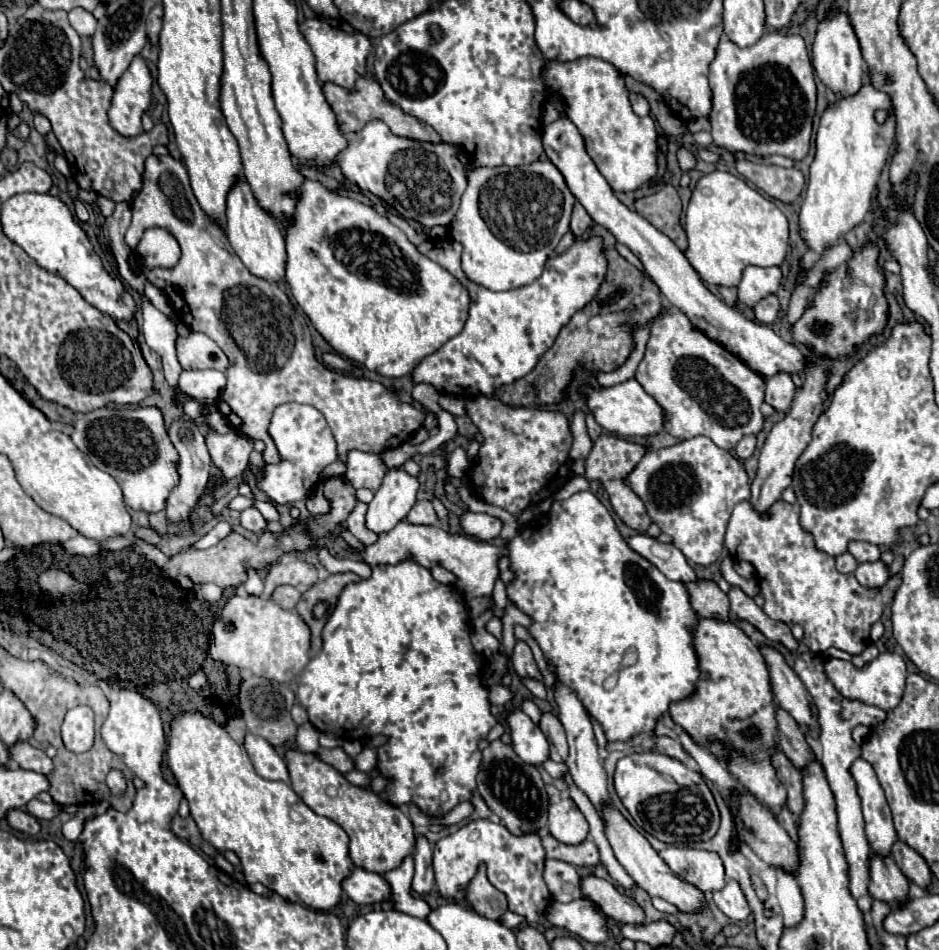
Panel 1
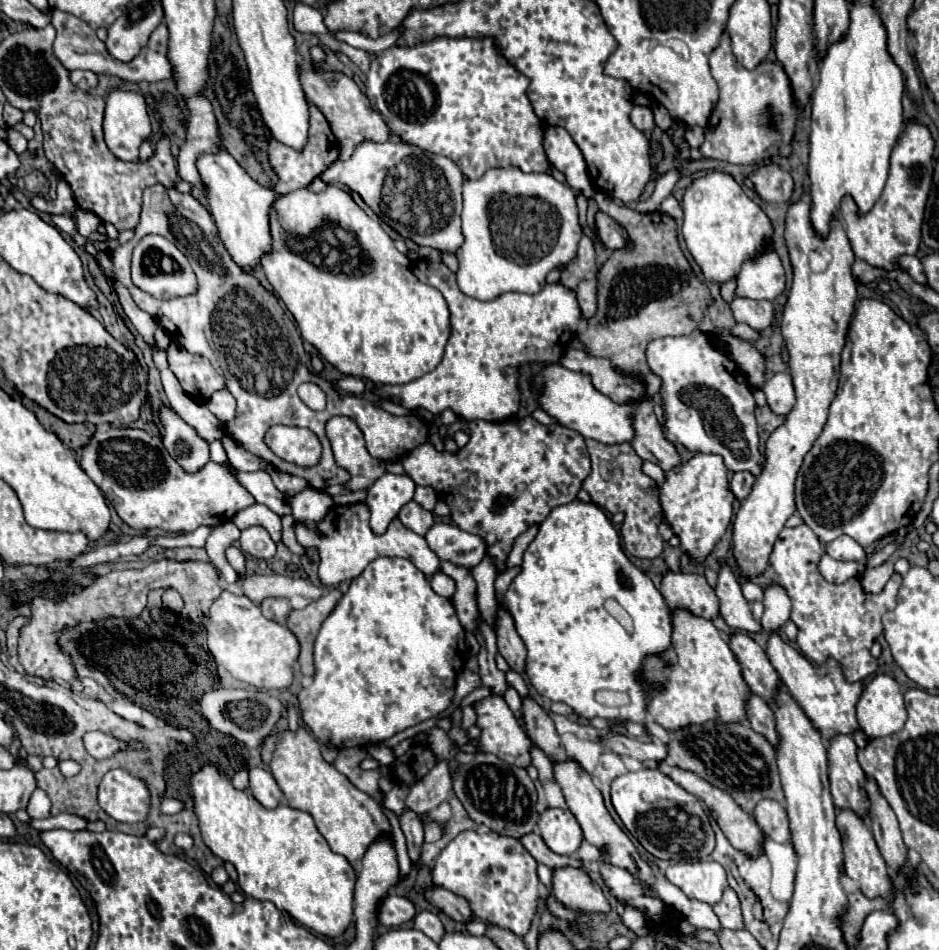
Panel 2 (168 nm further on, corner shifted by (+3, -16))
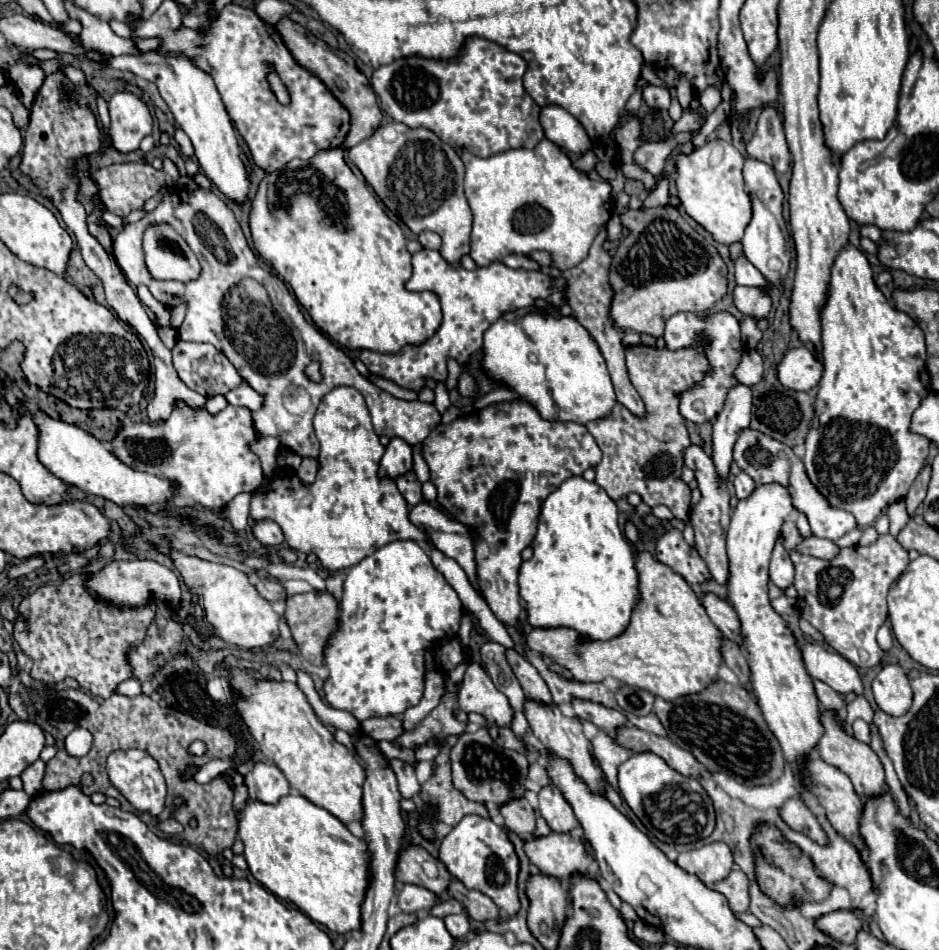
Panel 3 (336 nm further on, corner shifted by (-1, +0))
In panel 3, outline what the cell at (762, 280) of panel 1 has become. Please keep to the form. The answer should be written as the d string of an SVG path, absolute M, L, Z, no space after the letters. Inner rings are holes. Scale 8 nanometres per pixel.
M746 158L744 182L748 194L752 196L752 220L742 238L744 256L764 274L764 278L774 288L780 288L780 282L788 274L791 262L789 232L782 218L782 200L784 200L782 188L776 180L774 170L768 164L754 158Z

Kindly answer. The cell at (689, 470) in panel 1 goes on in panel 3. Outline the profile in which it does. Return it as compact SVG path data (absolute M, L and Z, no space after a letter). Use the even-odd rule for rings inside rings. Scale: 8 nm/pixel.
M734 386L728 392L724 410L714 420L712 430L712 462L720 480L728 480L732 464L732 446L736 442L738 430L750 424L752 392L748 386Z

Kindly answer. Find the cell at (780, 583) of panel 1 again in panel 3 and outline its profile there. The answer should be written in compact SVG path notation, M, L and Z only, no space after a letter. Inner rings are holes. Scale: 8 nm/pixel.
M786 522L782 526L784 548L796 566L796 590L798 590L798 610L804 620L808 620L816 630L820 630L826 642L850 660L858 668L872 668L882 658L882 648L876 642L876 630L886 622L888 608L886 596L890 586L900 578L908 566L908 552L890 534L880 536L876 544L862 548L848 548L848 554L830 560L820 560L814 556L800 554L796 546L804 540L798 532L796 522Z

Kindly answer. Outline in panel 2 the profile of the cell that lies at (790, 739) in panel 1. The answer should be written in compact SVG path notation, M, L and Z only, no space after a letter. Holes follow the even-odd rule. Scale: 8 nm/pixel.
M748 694L746 698L746 716L754 732L762 734L772 746L776 746L776 722L772 716L772 708L762 696Z

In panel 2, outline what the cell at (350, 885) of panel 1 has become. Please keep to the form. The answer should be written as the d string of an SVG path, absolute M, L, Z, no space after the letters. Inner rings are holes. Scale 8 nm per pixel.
M394 892L384 898L384 902L380 904L380 910L378 910L380 924L384 924L388 928L398 928L398 926L410 922L414 916L416 916L414 904L408 898L396 896Z

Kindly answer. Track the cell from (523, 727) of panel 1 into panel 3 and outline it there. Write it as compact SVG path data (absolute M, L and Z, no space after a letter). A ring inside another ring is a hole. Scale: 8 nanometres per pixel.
M474 662L468 664L468 670L464 674L464 686L458 694L458 704L464 712L476 712L484 716L486 728L508 728L514 720L508 698L492 684L490 676L482 670L482 666Z

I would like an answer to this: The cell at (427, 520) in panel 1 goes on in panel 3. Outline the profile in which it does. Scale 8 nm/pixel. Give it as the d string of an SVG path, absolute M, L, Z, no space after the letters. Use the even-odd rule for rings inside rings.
M408 472L408 474L400 476L400 478L396 480L396 484L398 484L398 490L402 492L404 500L408 502L408 506L416 506L416 504L424 502L424 496L422 496L422 492L420 492L422 484L420 484L420 480L416 478L414 472Z

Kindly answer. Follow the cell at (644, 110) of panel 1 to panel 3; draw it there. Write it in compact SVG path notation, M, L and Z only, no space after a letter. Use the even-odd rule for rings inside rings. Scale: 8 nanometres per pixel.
M646 86L644 88L644 102L652 110L662 110L670 106L670 92L664 86Z

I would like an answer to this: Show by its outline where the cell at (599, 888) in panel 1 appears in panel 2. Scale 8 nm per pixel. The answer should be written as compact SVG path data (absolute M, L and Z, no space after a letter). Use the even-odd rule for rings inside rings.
M554 868L552 874L552 894L558 902L580 912L608 914L610 906L602 888L594 884L582 868Z

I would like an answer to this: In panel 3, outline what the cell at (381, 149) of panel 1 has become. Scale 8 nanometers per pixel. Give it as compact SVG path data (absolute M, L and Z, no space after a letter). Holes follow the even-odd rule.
M392 122L380 126L370 138L352 146L348 158L358 166L390 212L400 216L412 232L432 230L440 234L440 254L450 264L460 264L460 258L470 250L472 212L464 198L464 164L448 144L432 130L408 128L400 122Z

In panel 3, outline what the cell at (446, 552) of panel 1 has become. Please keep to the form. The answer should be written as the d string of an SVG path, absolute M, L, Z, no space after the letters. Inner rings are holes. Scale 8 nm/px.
M346 386L334 388L322 398L314 416L314 428L320 440L320 458L318 458L320 470L318 470L316 482L312 486L304 486L298 480L294 470L290 468L278 470L276 476L264 488L264 492L252 498L250 516L254 520L262 520L262 518L274 520L282 528L284 538L292 550L298 550L304 554L314 552L322 562L322 566L332 572L350 568L358 564L362 558L370 556L374 550L396 540L414 540L418 544L426 544L432 550L434 544L430 542L426 532L422 528L416 528L408 520L410 508L406 500L400 496L396 482L388 478L384 480L378 478L378 466L380 466L380 458L384 456L384 446L380 444L380 438L372 428L370 412L364 404L364 396L360 396L356 388L346 388Z

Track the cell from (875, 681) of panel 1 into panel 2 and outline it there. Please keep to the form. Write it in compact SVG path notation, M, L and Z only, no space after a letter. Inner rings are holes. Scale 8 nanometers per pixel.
M880 674L864 688L858 700L858 726L868 738L890 736L906 724L906 706L898 682Z

